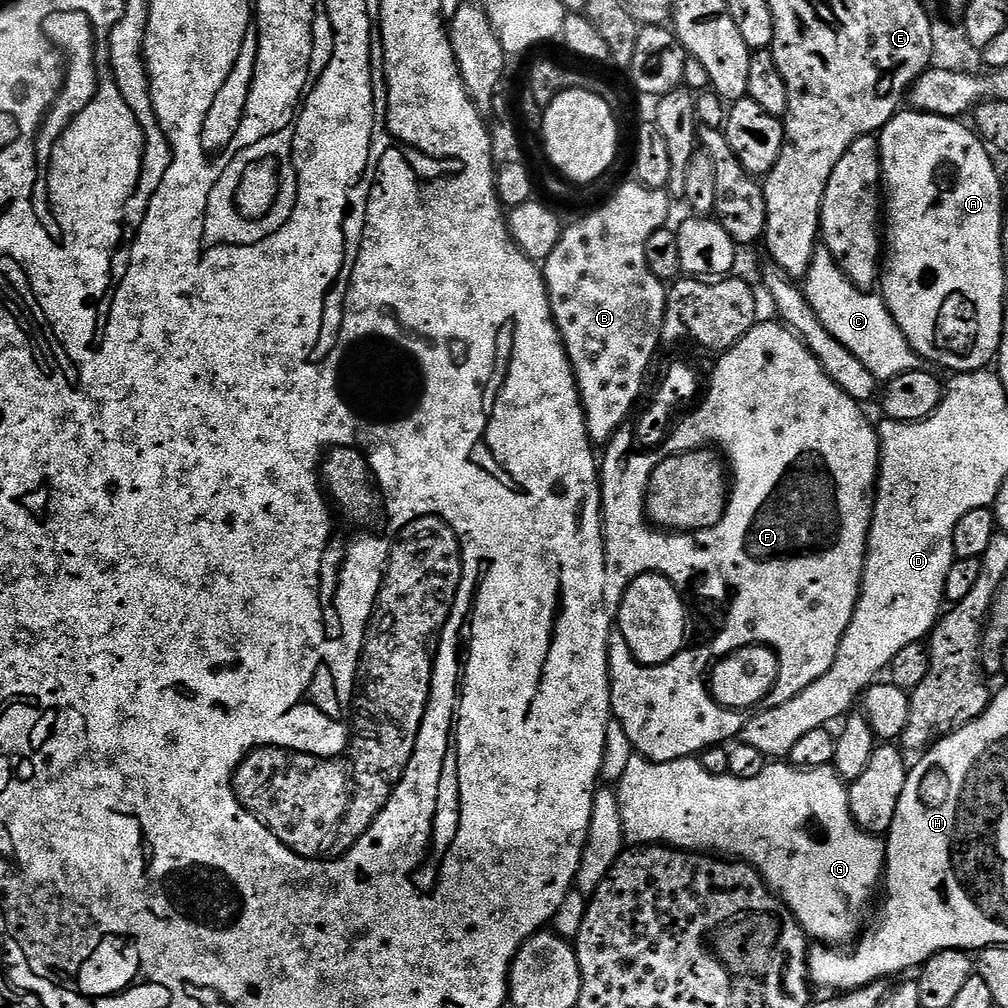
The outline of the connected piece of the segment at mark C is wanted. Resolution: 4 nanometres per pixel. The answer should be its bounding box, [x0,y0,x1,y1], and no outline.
[802,247,921,382]

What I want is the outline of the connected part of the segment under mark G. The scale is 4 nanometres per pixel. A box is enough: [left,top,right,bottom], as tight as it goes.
[618,754,886,946]

